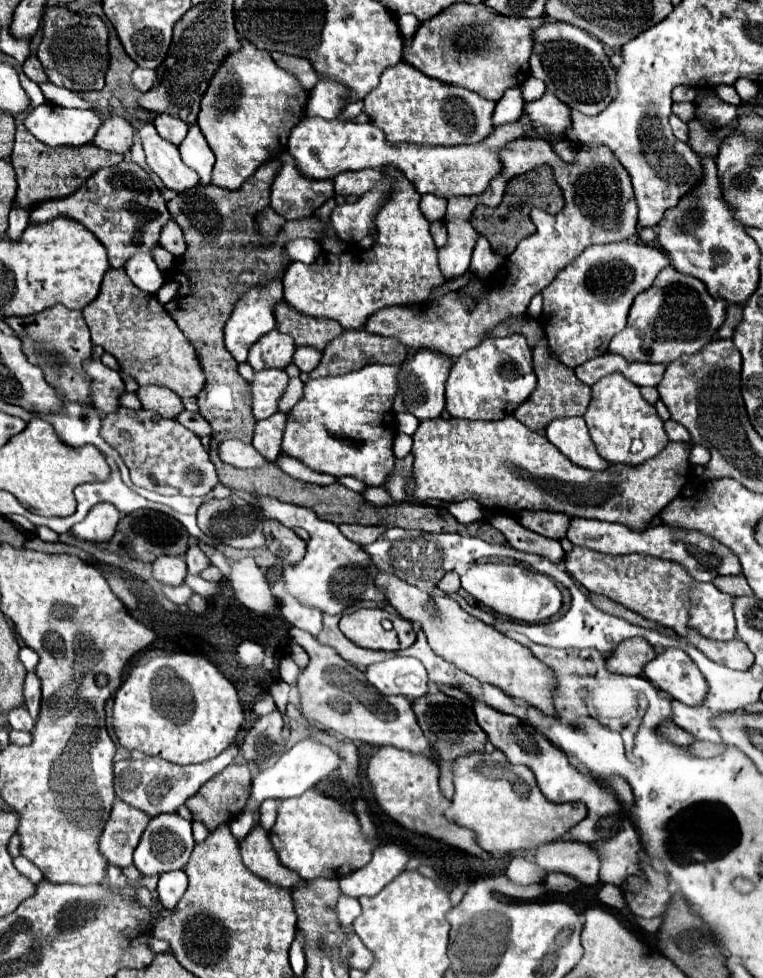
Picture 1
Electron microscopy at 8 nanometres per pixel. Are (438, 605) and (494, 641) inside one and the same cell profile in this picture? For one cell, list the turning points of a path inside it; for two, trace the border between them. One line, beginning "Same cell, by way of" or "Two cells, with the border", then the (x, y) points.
Same cell, by way of (466, 629)

